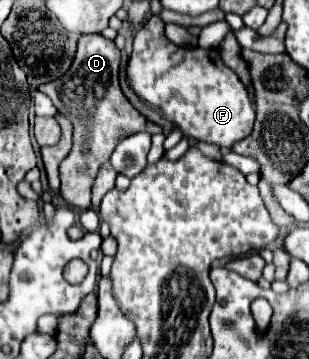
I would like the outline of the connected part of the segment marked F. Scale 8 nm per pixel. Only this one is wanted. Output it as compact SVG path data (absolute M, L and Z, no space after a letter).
M151 16L141 30L137 30L127 64L131 90L145 104L157 108L163 120L175 124L183 136L191 140L227 150L233 142L239 142L239 138L249 136L255 122L255 108L239 76L223 64L217 50L175 46L165 38L163 26L159 16Z

